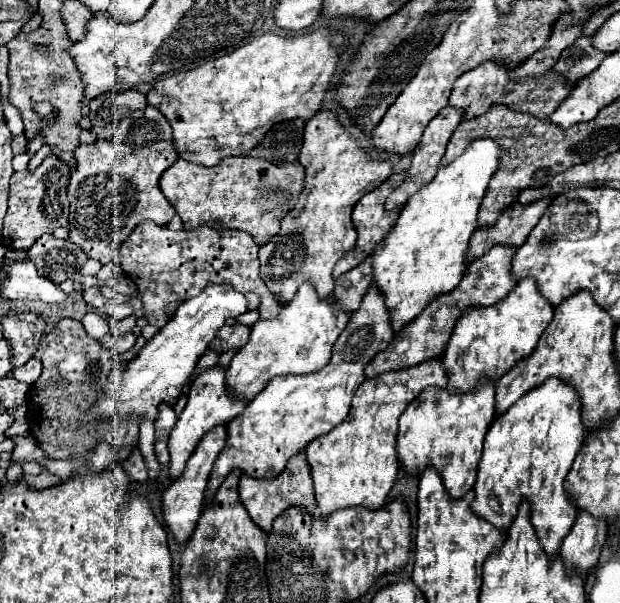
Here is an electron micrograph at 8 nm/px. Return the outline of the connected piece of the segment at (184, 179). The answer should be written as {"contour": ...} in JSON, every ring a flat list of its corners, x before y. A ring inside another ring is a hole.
{"contour":[[224,157,214,167,178,159,160,177,160,189,172,203,186,229,210,225,216,229,240,229,250,233,258,245,280,231,282,217,294,209,304,187,304,169,294,163,272,163,256,157]]}

